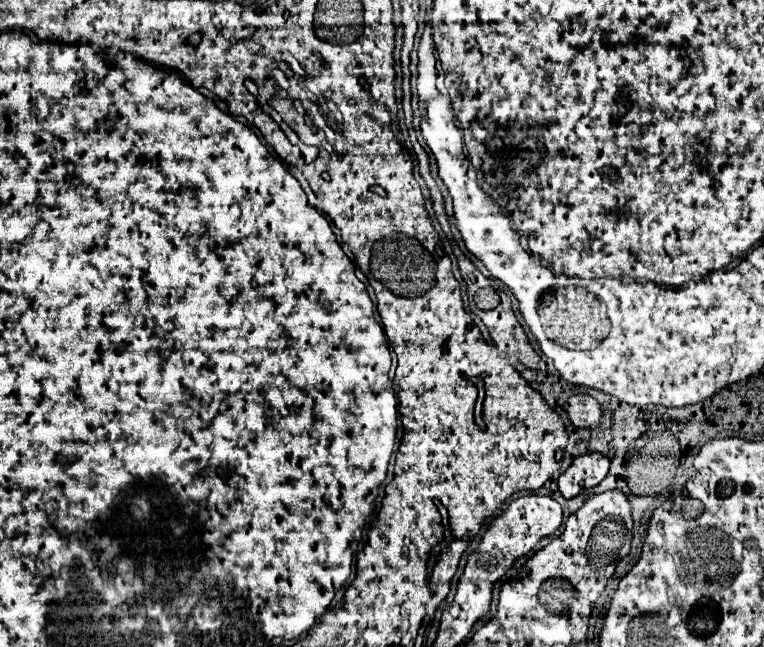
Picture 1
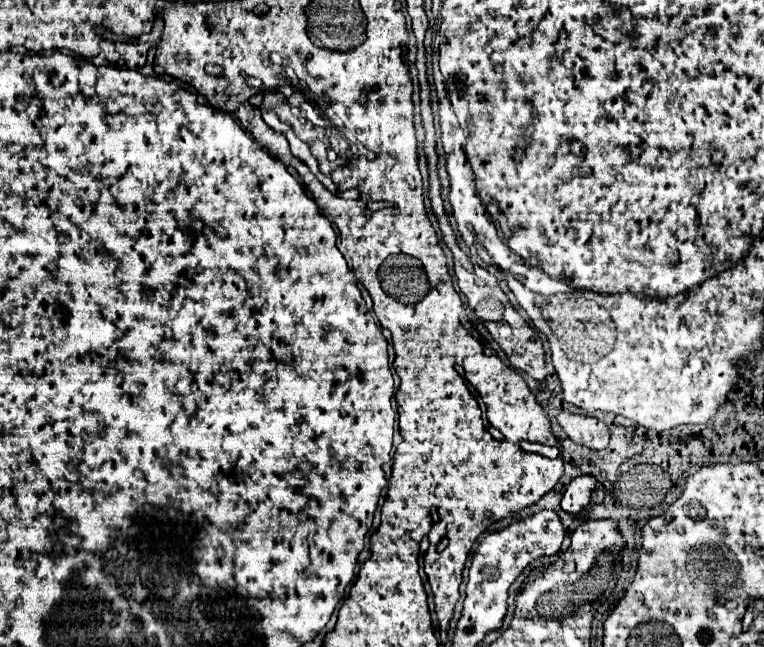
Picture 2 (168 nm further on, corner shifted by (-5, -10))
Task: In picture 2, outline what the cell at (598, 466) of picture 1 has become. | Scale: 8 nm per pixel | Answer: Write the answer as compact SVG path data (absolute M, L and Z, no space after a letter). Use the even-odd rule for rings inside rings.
M590 474L576 476L568 484L568 488L562 496L562 510L572 512L572 514L582 514L588 508L596 486L598 486L598 480L594 476L590 476Z

